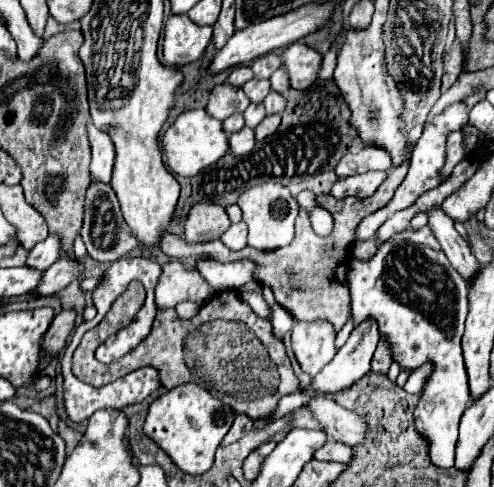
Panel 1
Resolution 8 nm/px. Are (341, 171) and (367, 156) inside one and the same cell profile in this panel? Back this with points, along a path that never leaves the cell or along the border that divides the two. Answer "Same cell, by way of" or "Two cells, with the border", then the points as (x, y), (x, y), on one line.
Same cell, by way of (351, 158)

